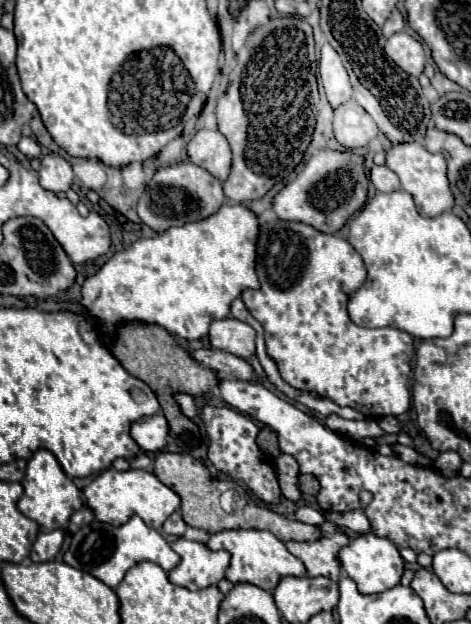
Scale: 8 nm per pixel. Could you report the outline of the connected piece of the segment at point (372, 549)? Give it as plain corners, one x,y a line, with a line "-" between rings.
363,533
357,539
353,539
349,545
345,545
337,553
337,561
339,561
341,569
357,583
357,589
363,595
383,593
383,591
395,587
403,575
403,565
405,565
397,547
389,539
377,537
373,533

